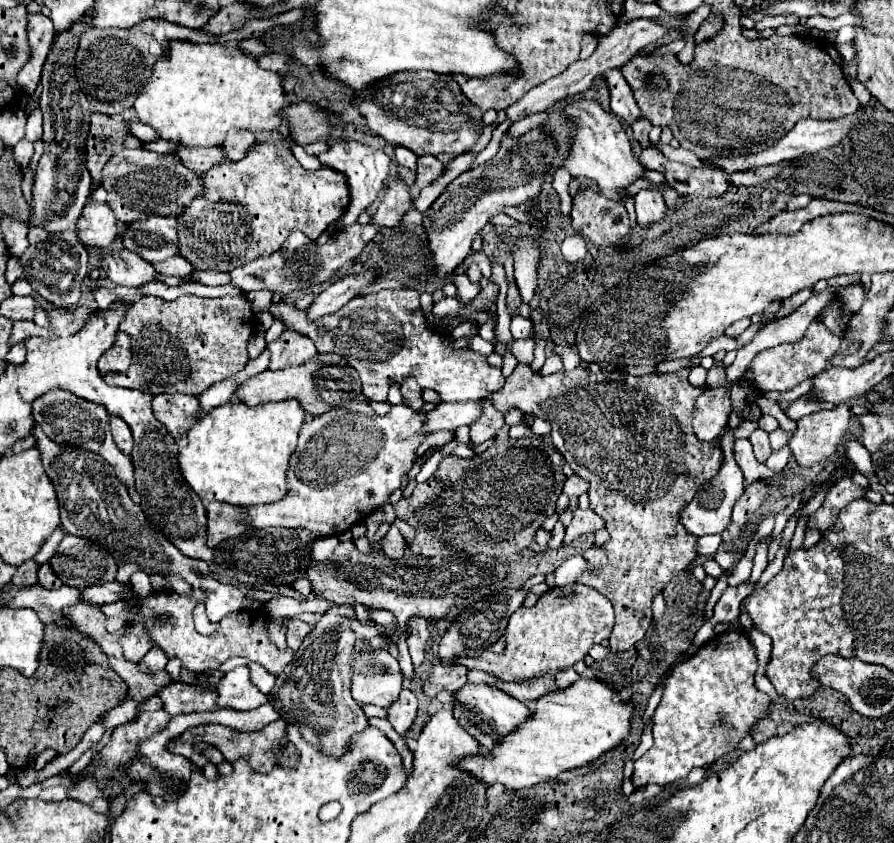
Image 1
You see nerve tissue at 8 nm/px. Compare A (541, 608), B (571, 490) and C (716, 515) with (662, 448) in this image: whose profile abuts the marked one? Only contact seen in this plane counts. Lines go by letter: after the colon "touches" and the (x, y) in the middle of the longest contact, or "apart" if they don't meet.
A: touches (605, 598)
B: touches (584, 478)
C: touches (695, 494)

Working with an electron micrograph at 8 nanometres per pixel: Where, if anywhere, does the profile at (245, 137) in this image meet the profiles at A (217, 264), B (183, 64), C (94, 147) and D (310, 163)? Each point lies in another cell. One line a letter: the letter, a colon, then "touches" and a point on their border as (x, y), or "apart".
A: touches (240, 158)
B: touches (236, 128)
C: apart
D: apart

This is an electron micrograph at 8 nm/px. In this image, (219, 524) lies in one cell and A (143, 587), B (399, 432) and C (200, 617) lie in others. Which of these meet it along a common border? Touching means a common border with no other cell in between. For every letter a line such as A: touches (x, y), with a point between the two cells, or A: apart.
A: apart
B: touches (244, 518)
C: apart

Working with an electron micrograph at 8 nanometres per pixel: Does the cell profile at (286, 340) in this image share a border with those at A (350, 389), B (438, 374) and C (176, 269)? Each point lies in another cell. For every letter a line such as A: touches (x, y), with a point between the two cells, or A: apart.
A: touches (293, 365)
B: touches (306, 335)
C: apart

